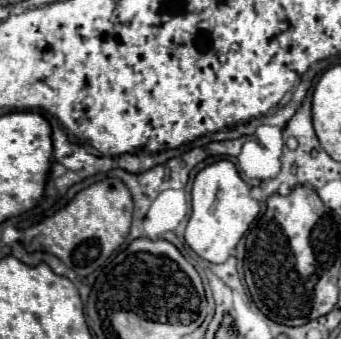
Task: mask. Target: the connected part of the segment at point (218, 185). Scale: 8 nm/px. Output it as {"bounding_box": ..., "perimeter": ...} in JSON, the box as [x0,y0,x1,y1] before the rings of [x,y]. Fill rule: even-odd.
{"bounding_box":[184,159,258,263],"perimeter":[[[220,159],[198,171],[198,175],[194,177],[192,215],[186,225],[184,239],[190,245],[190,249],[202,259],[212,263],[224,263],[256,215],[258,201],[252,199],[250,187],[238,175],[236,165],[228,159]]]}

